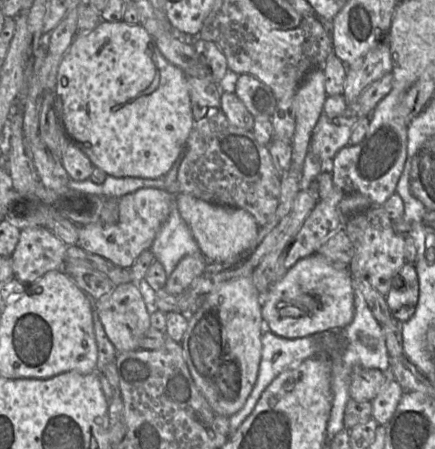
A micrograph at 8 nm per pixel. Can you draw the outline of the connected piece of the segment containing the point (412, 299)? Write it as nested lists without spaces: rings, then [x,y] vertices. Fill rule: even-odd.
[[[406,262],[398,272],[404,284],[399,289],[391,288],[386,302],[392,316],[403,323],[409,320],[416,310],[419,298],[419,281],[414,264]]]

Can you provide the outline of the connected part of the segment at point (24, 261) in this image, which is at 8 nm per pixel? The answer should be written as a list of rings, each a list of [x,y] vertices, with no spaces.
[[[43,226],[26,227],[20,230],[19,241],[10,256],[14,276],[29,286],[51,270],[62,269],[67,245]]]

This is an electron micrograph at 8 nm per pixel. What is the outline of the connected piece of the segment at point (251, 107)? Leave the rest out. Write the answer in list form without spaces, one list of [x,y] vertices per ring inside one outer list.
[[[240,74],[235,82],[234,90],[254,119],[272,118],[278,101],[265,83],[253,75]]]

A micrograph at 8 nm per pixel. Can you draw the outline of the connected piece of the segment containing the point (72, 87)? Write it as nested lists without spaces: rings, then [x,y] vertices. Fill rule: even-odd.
[[[102,20],[94,30],[85,35],[75,37],[58,67],[54,96],[58,127],[61,128],[66,140],[79,148],[90,159],[94,167],[113,177],[156,179],[165,176],[180,153],[185,149],[186,141],[194,124],[187,76],[179,67],[172,65],[165,59],[158,49],[155,40],[140,23],[128,24],[123,20],[117,22]]]

